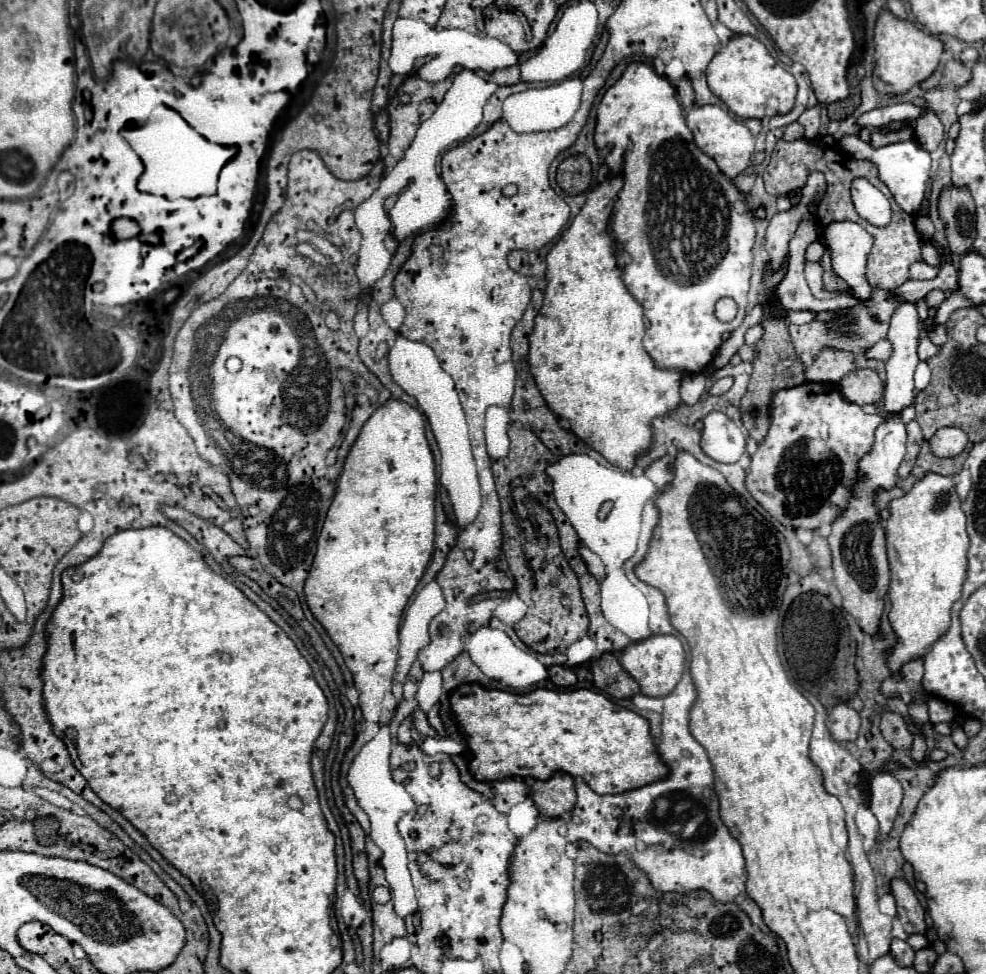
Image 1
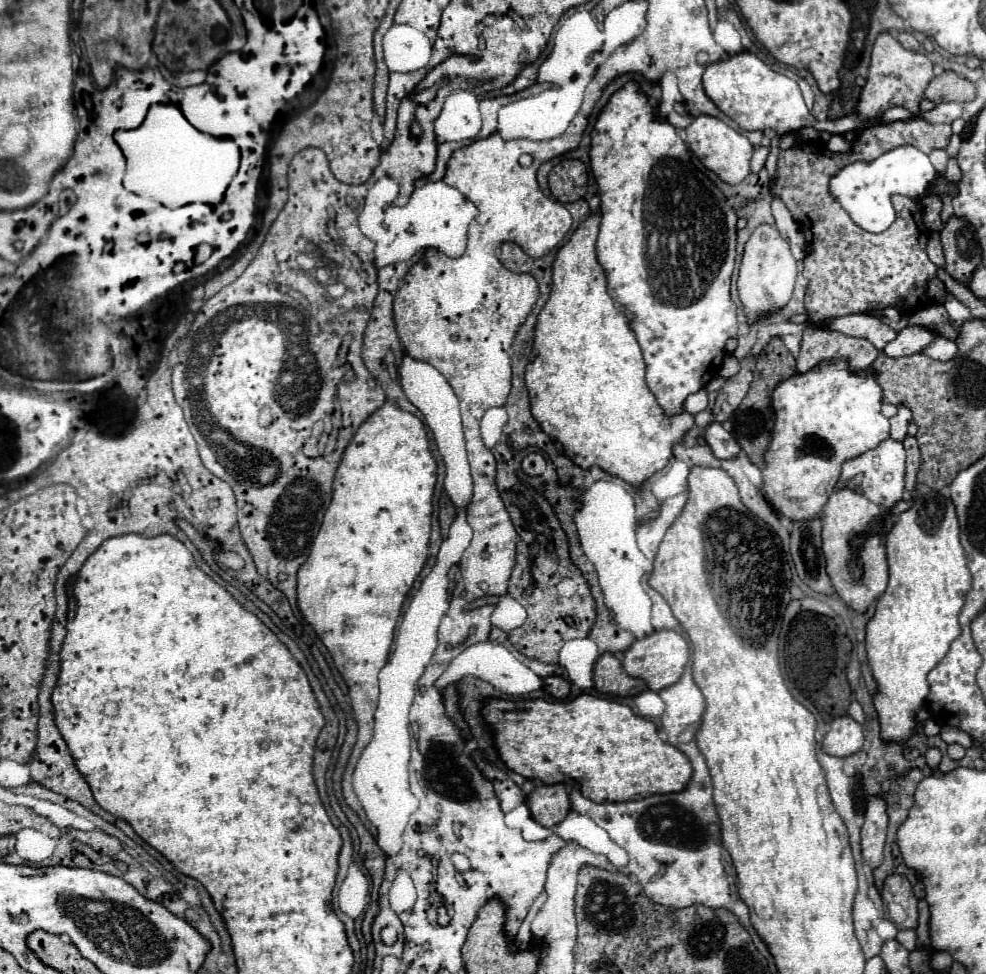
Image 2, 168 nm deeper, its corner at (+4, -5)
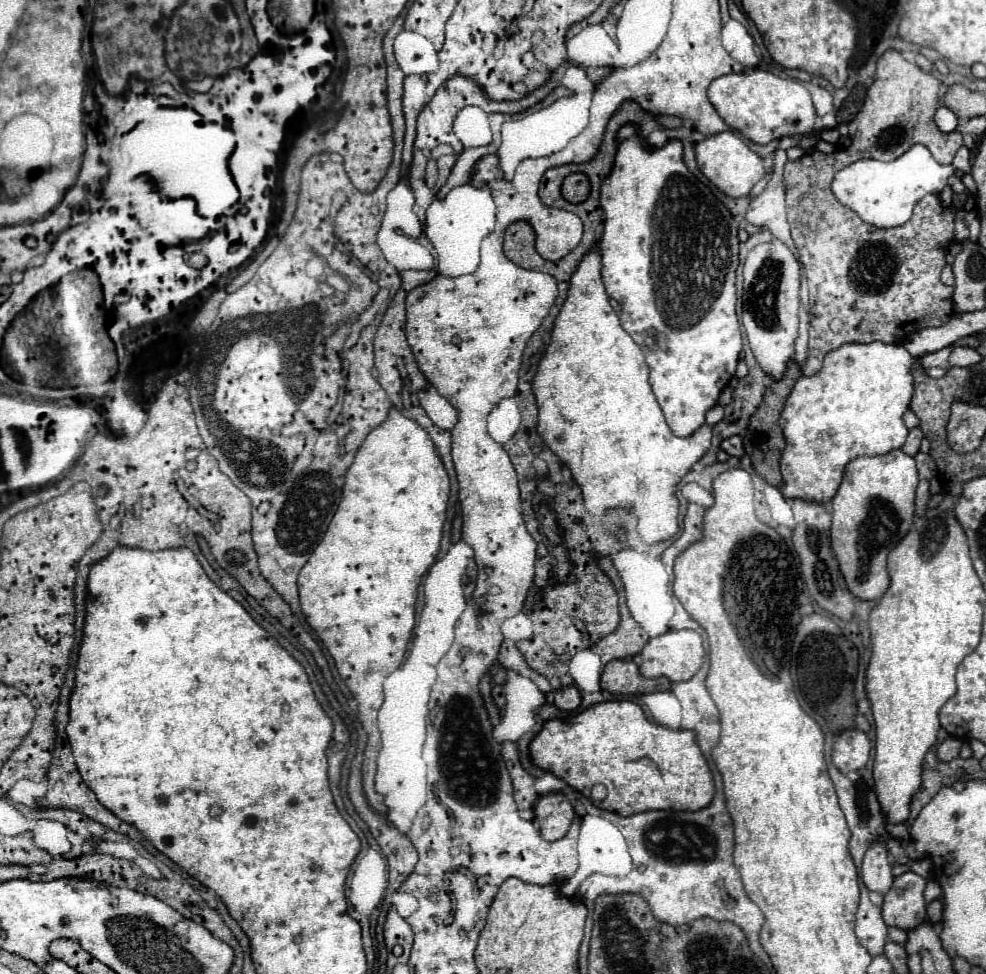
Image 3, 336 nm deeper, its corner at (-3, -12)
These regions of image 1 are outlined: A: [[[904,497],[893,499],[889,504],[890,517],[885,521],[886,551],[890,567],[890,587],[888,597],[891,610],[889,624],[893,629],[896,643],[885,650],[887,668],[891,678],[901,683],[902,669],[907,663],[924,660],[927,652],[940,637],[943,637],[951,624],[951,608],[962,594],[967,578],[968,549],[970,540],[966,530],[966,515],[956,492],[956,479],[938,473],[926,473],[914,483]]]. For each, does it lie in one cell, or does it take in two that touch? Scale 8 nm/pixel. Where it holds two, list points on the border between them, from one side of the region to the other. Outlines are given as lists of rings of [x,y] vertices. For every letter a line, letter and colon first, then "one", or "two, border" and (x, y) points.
A: one

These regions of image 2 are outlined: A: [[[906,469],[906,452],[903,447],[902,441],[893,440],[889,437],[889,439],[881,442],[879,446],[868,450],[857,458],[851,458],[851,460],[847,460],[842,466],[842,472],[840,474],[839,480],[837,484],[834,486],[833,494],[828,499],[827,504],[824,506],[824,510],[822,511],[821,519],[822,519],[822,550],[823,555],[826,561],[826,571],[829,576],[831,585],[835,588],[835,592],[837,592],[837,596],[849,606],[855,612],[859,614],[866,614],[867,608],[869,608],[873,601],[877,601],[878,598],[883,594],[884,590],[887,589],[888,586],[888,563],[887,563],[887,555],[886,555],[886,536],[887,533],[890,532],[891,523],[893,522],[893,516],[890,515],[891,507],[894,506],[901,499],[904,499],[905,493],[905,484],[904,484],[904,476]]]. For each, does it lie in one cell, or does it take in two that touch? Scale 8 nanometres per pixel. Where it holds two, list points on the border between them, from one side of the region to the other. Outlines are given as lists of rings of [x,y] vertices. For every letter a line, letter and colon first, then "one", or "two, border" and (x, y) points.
A: one

